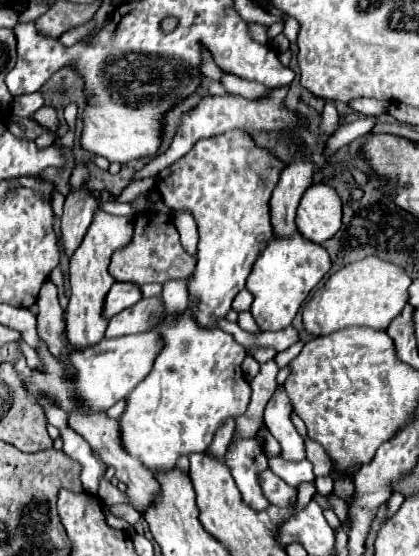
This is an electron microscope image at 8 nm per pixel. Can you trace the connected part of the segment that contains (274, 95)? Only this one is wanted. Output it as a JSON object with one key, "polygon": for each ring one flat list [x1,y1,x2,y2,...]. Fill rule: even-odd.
{"polygon":[[287,86,281,88,274,88,268,92,266,98,262,100,254,100,254,102,248,102,246,98,242,96,208,96,204,98,194,110,190,110,184,118,182,118,182,124,178,128,178,134,170,146,170,150,166,150,164,154,158,154,154,156,140,172,134,174,134,180,142,180,142,178,154,178,158,172,162,172,164,168,168,168,172,162,176,162,178,158,182,158,196,140,200,138,210,138,210,136,216,136,216,134,224,134,228,130,234,130,234,128,244,128,244,130,282,130,286,126,300,126,302,120,284,108,282,100,286,98,288,94]]}

